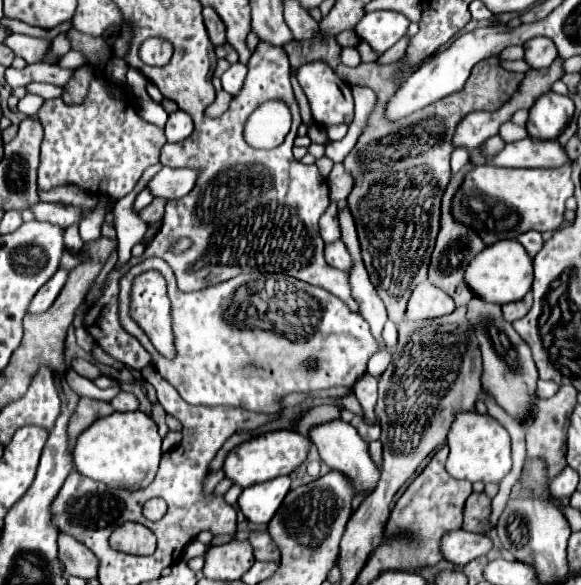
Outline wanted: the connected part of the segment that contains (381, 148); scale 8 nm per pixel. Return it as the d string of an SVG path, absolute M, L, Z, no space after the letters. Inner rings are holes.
M322 32L310 40L288 42L284 50L290 56L290 64L296 68L322 58L340 78L344 78L344 82L368 86L376 92L376 106L368 116L356 146L344 160L346 170L354 176L348 208L358 228L362 258L370 280L386 304L388 318L394 324L400 324L412 290L428 276L428 262L434 250L436 232L440 228L440 198L450 180L452 134L466 114L474 110L496 112L502 104L506 104L522 84L524 74L504 70L498 58L492 56L472 68L472 74L460 92L436 100L408 118L388 122L384 118L384 106L388 98L402 86L400 82L394 82L398 62L388 66L378 66L372 62L348 68L340 62L342 48L338 46L336 38ZM400 218L404 218L404 222L400 222Z

